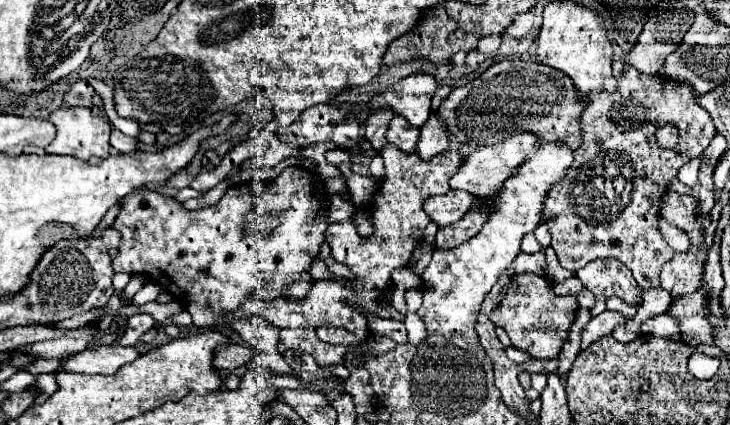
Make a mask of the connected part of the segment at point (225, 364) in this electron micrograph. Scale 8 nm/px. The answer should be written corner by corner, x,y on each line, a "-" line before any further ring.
231,344
225,348
219,348
219,352
215,354
215,368
225,368
225,370
235,370
243,364
249,364
253,358
253,352
247,344
239,346
239,344

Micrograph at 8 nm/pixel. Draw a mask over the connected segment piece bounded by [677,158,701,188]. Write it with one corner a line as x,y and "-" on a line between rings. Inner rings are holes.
695,158
695,160
691,160
691,162
687,162
681,170
679,170
679,174
677,174
677,178
683,182
683,184
687,184
689,188
693,188
695,184
697,184
697,170
699,170
699,158

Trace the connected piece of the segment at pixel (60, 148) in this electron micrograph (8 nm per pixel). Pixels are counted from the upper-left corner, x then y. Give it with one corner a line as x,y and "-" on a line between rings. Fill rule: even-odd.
71,107
51,112
51,120
57,126
57,138
45,148
45,152
69,154
81,160
109,156
111,124
107,122
105,112
93,116
90,108

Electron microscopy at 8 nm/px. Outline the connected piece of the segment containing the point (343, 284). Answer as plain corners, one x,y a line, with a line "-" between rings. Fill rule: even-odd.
385,144
381,150
381,156
385,160
385,178
373,196
371,202
371,212
367,214
367,220
373,224
373,234
363,238
357,232
357,224
353,218
343,220
343,222
333,222
327,226
327,244
331,246
331,258
345,268
349,268
355,278
345,280
333,278
329,280
317,280
313,288
309,290
307,298
303,302
293,302
285,298
273,298
273,300
247,300
235,314
229,314
227,318
243,318
243,316
263,316
267,318
273,326
281,328
281,342
299,352
307,352
315,358
319,366
333,368
337,364
343,364
343,356
347,352
345,346
333,346
327,342
321,342
317,338
317,328
331,324
331,326
341,326
355,334
357,338
367,338
369,332
369,322
367,314
377,312
377,306
383,300
383,294
387,292
391,284
391,272
407,268
413,256
413,248
423,240
423,230
431,222
427,212
423,212
423,202
429,196
435,194
447,194
451,190
449,180
451,176
459,170
463,164
463,158
459,156
457,150
433,156
431,160
423,160
417,152
399,152
395,144

